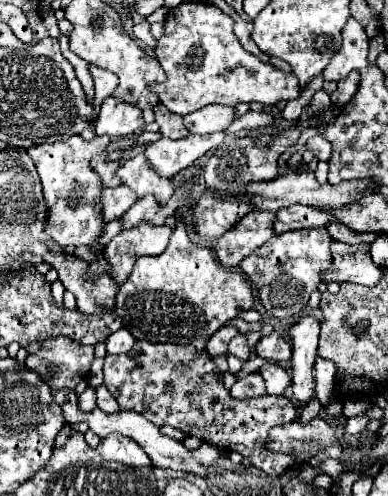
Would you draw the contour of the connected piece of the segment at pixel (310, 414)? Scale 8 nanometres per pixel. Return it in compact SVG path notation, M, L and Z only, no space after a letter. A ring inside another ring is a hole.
M312 397L312 399L302 407L300 421L310 421L310 419L314 419L314 417L320 413L320 409L322 409L322 403L320 403L316 397Z

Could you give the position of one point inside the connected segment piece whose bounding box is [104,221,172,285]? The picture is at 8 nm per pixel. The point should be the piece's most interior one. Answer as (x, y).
(144, 239)

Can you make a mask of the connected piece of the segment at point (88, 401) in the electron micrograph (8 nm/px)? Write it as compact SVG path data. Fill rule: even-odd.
M86 387L86 391L80 395L80 409L92 411L96 407L96 391L94 387Z

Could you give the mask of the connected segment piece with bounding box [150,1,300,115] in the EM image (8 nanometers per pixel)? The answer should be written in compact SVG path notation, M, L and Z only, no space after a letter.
M188 1L168 11L166 31L154 49L166 81L152 83L150 91L158 95L160 103L164 103L172 113L186 115L212 103L228 107L252 101L276 105L278 101L290 101L298 97L300 87L296 75L284 73L248 53L234 35L232 25L234 21L212 3Z

